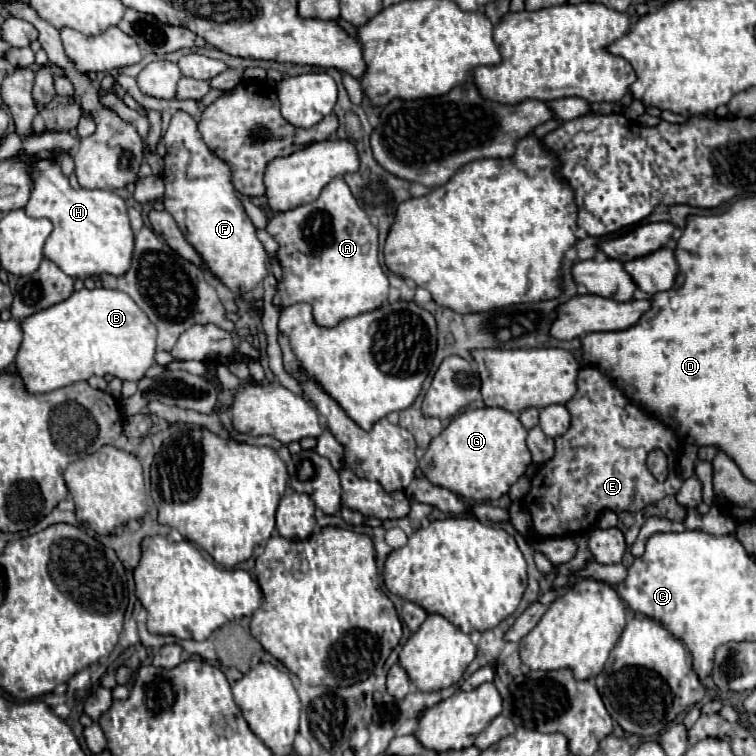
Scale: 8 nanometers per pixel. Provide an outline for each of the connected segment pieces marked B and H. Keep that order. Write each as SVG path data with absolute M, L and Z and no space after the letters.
M83 288L79 292L73 292L67 300L55 304L53 308L45 308L33 316L27 316L21 322L21 330L23 342L17 352L15 366L29 394L51 392L81 380L89 380L91 376L105 376L105 374L137 382L149 370L149 362L143 358L153 358L155 354L155 336L157 336L155 326L149 322L143 310L139 310L133 298L119 290Z
M33 156L31 162L31 198L25 206L29 216L49 218L53 232L49 234L43 254L53 260L63 272L73 278L89 278L101 274L123 276L131 266L133 256L133 230L129 226L127 206L113 190L87 190L71 188L69 178L61 172L55 158Z

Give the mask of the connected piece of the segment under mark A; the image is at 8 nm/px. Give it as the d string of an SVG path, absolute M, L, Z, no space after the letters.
M333 178L323 188L321 196L315 202L303 204L289 212L273 214L265 230L279 244L277 260L283 270L283 278L277 280L275 286L275 296L273 296L275 306L287 308L289 304L307 302L313 308L313 320L317 320L317 324L325 328L331 328L333 324L339 324L349 316L357 316L361 312L373 312L373 308L379 308L383 302L387 302L389 280L383 274L377 258L377 248L379 248L377 228L371 224L369 216L357 204L343 178Z

